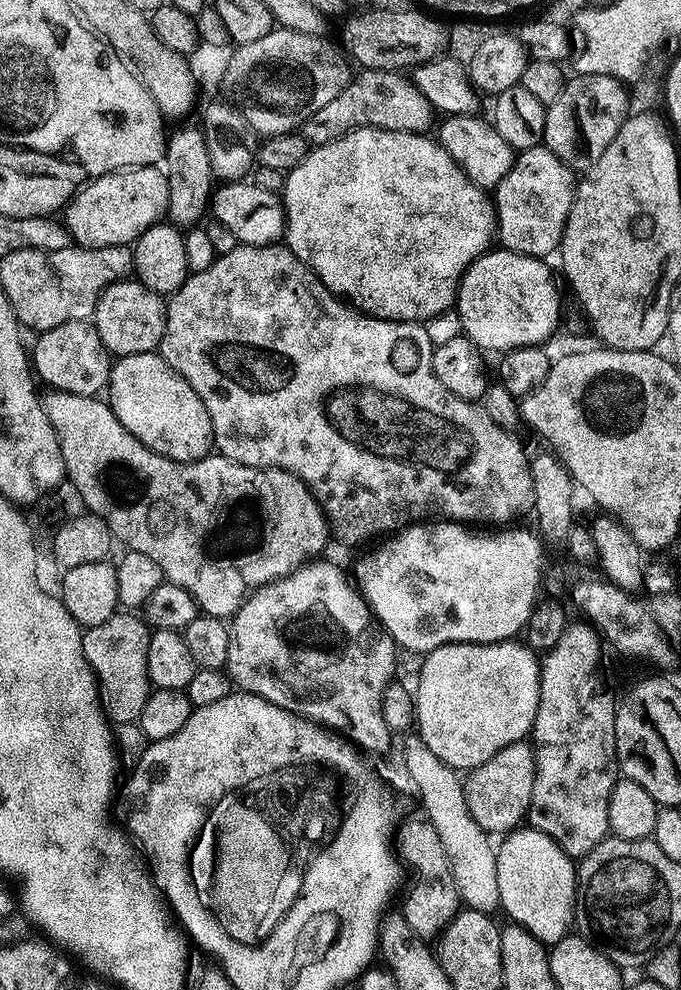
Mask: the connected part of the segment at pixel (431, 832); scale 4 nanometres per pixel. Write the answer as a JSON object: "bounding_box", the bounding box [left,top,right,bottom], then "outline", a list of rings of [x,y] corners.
{"bounding_box":[394,819,462,942],"outline":[[[427,819],[408,820],[405,824],[403,821],[394,837],[394,848],[407,875],[408,872],[412,875],[412,885],[404,900],[402,918],[408,923],[410,930],[414,930],[414,934],[421,936],[425,942],[431,941],[431,936],[432,939],[439,937],[462,908],[448,859],[442,850],[442,838],[438,838],[438,830],[434,830]]]}

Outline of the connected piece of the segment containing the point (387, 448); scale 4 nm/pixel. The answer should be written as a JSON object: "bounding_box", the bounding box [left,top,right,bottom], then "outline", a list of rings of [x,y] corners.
{"bounding_box":[158,243,536,544],"outline":[[[283,243],[267,244],[266,246],[250,246],[249,244],[237,244],[231,248],[229,252],[221,252],[217,255],[216,261],[206,270],[194,272],[185,280],[182,287],[166,300],[168,313],[166,314],[166,334],[162,338],[158,355],[175,370],[182,378],[186,378],[186,382],[190,382],[190,386],[194,390],[194,394],[198,394],[198,398],[202,398],[202,406],[206,406],[206,414],[210,414],[210,422],[212,423],[212,439],[214,448],[219,455],[224,456],[228,460],[232,460],[235,464],[241,464],[253,470],[279,470],[288,473],[289,476],[301,480],[304,487],[316,499],[319,505],[323,519],[332,527],[332,532],[344,544],[364,544],[367,540],[372,540],[375,536],[379,538],[387,537],[389,534],[399,533],[400,529],[408,527],[409,524],[418,524],[421,522],[455,522],[465,526],[488,526],[484,524],[496,524],[492,526],[508,526],[511,520],[516,520],[519,516],[524,516],[529,511],[533,511],[536,495],[534,494],[534,482],[531,480],[531,470],[529,468],[530,456],[529,453],[524,453],[524,448],[518,441],[514,440],[514,436],[502,426],[498,426],[493,419],[490,418],[484,407],[479,403],[471,400],[463,400],[454,394],[450,394],[450,390],[446,390],[446,386],[442,386],[442,382],[438,382],[438,378],[434,374],[434,366],[432,365],[432,350],[433,345],[430,338],[426,334],[424,324],[413,322],[411,320],[380,320],[376,316],[367,315],[355,307],[349,306],[341,297],[335,296],[317,276],[310,271],[307,264],[303,260],[299,260],[290,249]]]}

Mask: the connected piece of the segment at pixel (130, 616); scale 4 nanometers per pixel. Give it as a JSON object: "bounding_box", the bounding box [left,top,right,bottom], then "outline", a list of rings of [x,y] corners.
{"bounding_box":[82,610,153,725],"outline":[[[117,610],[106,622],[83,629],[82,650],[100,682],[100,702],[113,725],[139,721],[142,706],[153,691],[148,681],[146,654],[150,650],[152,632],[149,625],[139,615],[128,610]]]}

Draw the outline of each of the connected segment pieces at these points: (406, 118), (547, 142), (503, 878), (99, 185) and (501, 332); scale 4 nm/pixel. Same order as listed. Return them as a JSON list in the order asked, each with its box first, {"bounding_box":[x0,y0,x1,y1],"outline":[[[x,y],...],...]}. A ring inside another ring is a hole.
[{"bounding_box":[302,68,438,145],"outline":[[[366,68],[357,73],[357,76],[355,73],[349,79],[348,85],[342,90],[342,94],[338,94],[338,98],[326,102],[322,110],[310,114],[308,121],[302,125],[302,135],[307,138],[309,145],[329,144],[356,128],[381,128],[421,134],[433,131],[438,120],[437,111],[432,107],[430,98],[426,98],[426,94],[422,94],[422,90],[418,90],[416,83],[403,71]]]},{"bounding_box":[543,74,630,170],"outline":[[[611,74],[573,75],[565,83],[562,94],[546,108],[546,130],[543,147],[551,150],[556,157],[573,170],[587,170],[598,158],[602,150],[614,142],[614,134],[623,126],[630,115],[629,90]]]},{"bounding_box":[496,826,577,946],"outline":[[[520,826],[515,830],[507,833],[503,837],[504,840],[498,844],[496,848],[496,877],[498,878],[498,894],[500,895],[499,907],[504,908],[504,912],[508,915],[507,919],[513,924],[521,924],[523,928],[530,934],[534,934],[534,938],[538,938],[545,946],[551,946],[566,935],[569,935],[570,929],[574,924],[574,913],[576,911],[576,874],[577,865],[574,863],[573,857],[567,856],[565,852],[558,846],[558,842],[554,842],[546,834],[542,834],[538,829],[531,826]]]},{"bounding_box":[62,166,167,248],"outline":[[[129,166],[87,181],[68,201],[62,219],[73,241],[81,248],[132,246],[147,228],[161,223],[167,211],[167,175],[156,166]]]},{"bounding_box":[455,250,562,354],"outline":[[[489,250],[468,267],[460,279],[460,289],[456,295],[455,312],[462,318],[463,335],[467,336],[477,348],[503,354],[514,348],[534,348],[547,345],[547,340],[561,327],[562,303],[560,288],[539,256],[523,256],[507,250]]]}]

